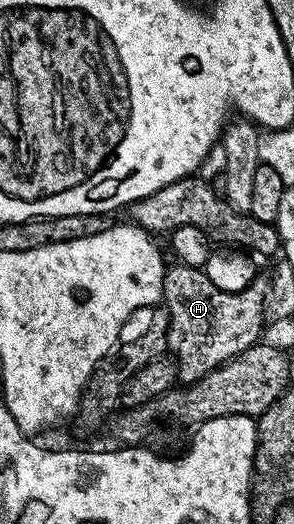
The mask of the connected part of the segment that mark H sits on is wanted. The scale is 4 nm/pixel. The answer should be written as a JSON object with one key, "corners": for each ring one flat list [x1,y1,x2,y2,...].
{"corners":[[179,262,173,263,173,265,173,268,171,265,164,274,164,298,162,301,163,307,169,310,168,347,176,361,176,371,179,379,184,384,193,384,195,380,201,380,206,374,210,374,215,368,231,360,233,356,242,354,247,348,251,348,253,344,261,339,261,333,264,331,266,325,266,309,270,299,270,292,267,287,259,288,260,284,255,282,241,292,227,293,226,290,220,290,210,282,210,278,207,277,204,268,191,268]]}

